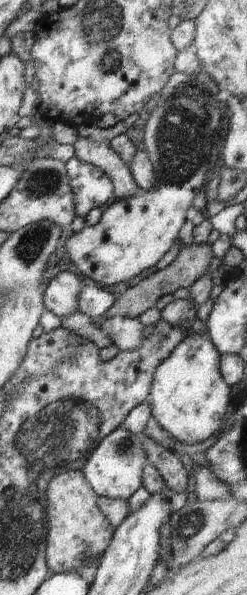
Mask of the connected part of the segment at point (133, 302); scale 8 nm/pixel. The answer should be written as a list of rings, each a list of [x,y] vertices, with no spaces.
[[[181,241],[178,242],[180,246],[180,253],[172,264],[166,267],[164,270],[160,270],[153,275],[150,275],[146,279],[142,280],[134,287],[130,287],[124,294],[119,295],[114,302],[114,306],[108,310],[98,322],[94,324],[96,327],[100,326],[100,322],[104,322],[106,318],[112,318],[112,316],[128,316],[128,318],[138,319],[140,314],[146,312],[148,308],[156,307],[156,302],[162,298],[162,296],[173,294],[178,288],[192,287],[192,284],[199,278],[204,276],[206,270],[210,266],[211,260],[214,258],[212,246],[207,243],[195,243],[192,246],[186,246]]]

